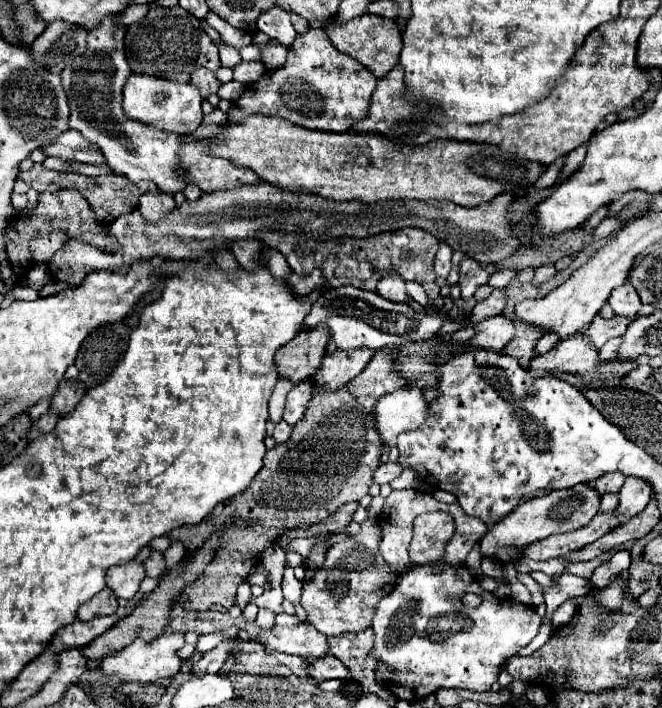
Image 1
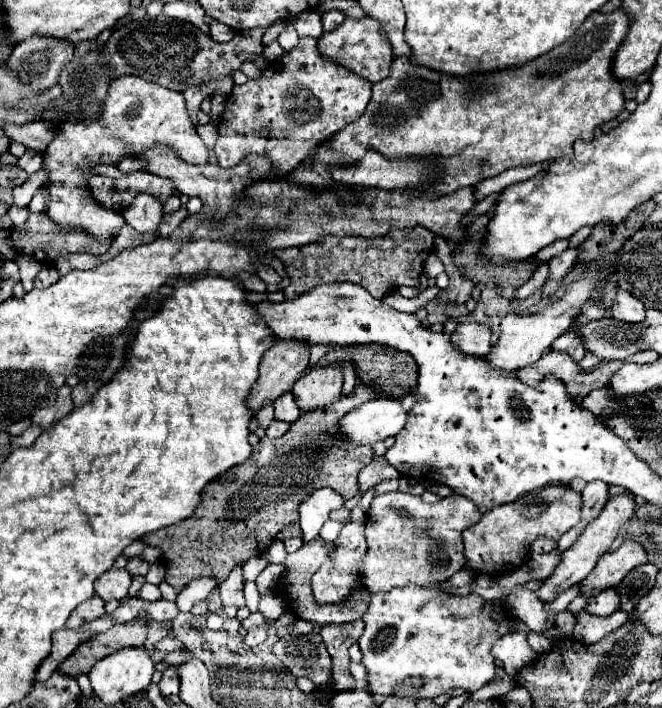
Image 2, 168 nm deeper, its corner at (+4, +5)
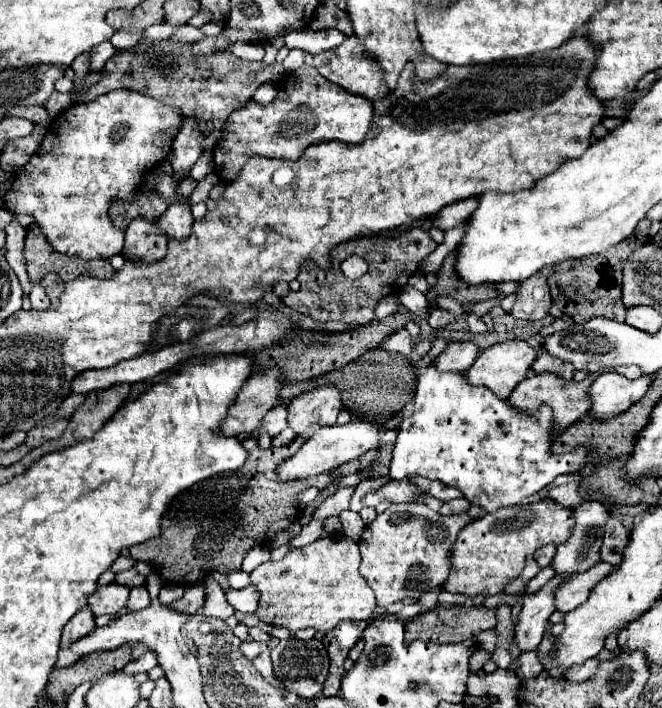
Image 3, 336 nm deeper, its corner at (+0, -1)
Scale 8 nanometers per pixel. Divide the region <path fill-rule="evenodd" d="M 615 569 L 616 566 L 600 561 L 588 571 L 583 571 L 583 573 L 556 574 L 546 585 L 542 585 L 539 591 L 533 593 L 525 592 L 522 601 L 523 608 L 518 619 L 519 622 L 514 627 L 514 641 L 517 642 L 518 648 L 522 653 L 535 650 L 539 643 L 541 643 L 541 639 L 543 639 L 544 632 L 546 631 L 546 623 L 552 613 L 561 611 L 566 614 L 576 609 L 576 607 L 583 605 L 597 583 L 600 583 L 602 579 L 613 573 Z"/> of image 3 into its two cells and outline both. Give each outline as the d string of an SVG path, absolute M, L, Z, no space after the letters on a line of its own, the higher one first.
M604 561L596 563L588 571L576 573L569 581L558 587L555 599L557 611L567 613L573 611L576 607L583 605L587 601L589 594L600 583L602 579L613 573L616 566L610 565Z
M576 573L556 574L539 591L523 595L523 605L516 627L514 627L514 641L524 652L535 650L546 631L546 623L552 613L557 611L555 594L563 583L569 581Z

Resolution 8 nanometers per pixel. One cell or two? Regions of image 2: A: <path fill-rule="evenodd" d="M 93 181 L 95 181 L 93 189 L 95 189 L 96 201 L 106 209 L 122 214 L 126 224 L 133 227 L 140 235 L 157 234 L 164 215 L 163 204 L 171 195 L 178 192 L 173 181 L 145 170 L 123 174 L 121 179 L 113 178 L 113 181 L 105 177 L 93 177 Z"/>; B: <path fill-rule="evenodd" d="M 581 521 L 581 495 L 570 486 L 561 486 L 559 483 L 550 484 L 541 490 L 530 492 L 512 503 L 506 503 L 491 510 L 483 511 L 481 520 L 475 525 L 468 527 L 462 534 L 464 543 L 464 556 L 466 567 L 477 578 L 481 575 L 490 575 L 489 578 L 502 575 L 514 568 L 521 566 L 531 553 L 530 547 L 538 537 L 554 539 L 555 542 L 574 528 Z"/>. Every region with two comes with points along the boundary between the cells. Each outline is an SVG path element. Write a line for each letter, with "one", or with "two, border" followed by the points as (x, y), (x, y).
A: two, border (162, 204), (152, 194), (140, 192), (122, 214)
B: one

